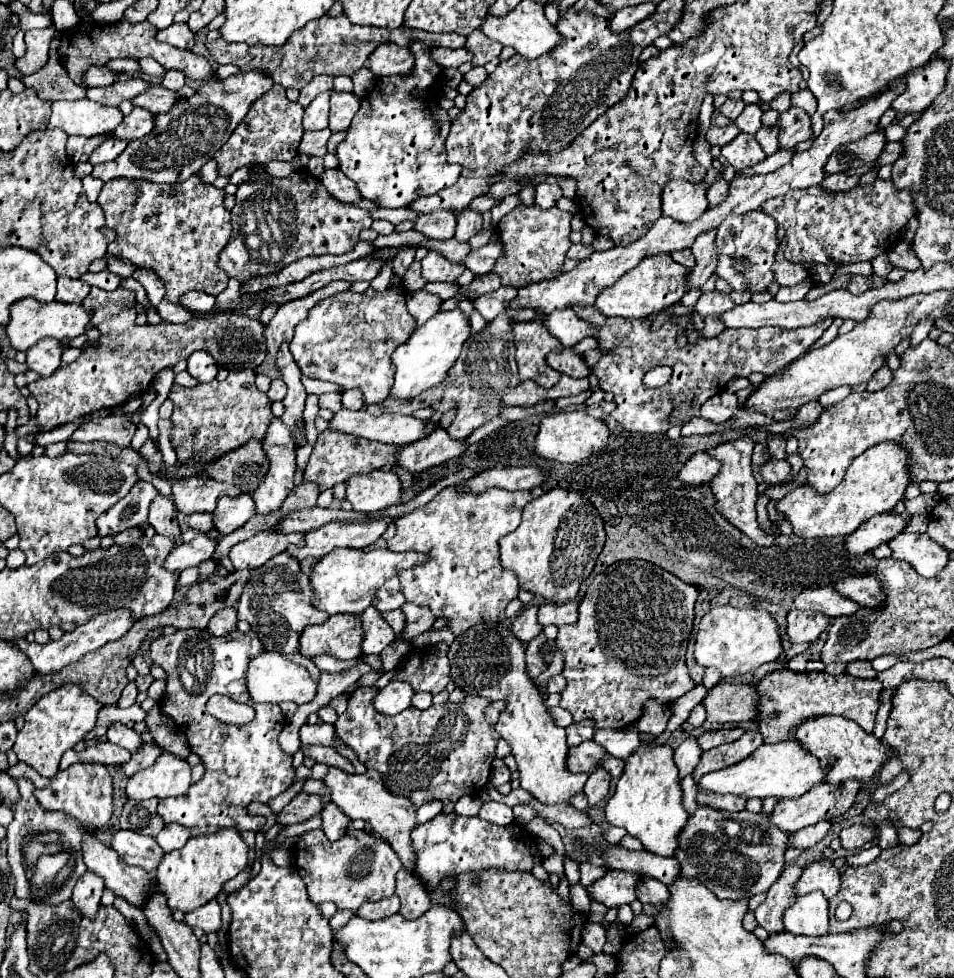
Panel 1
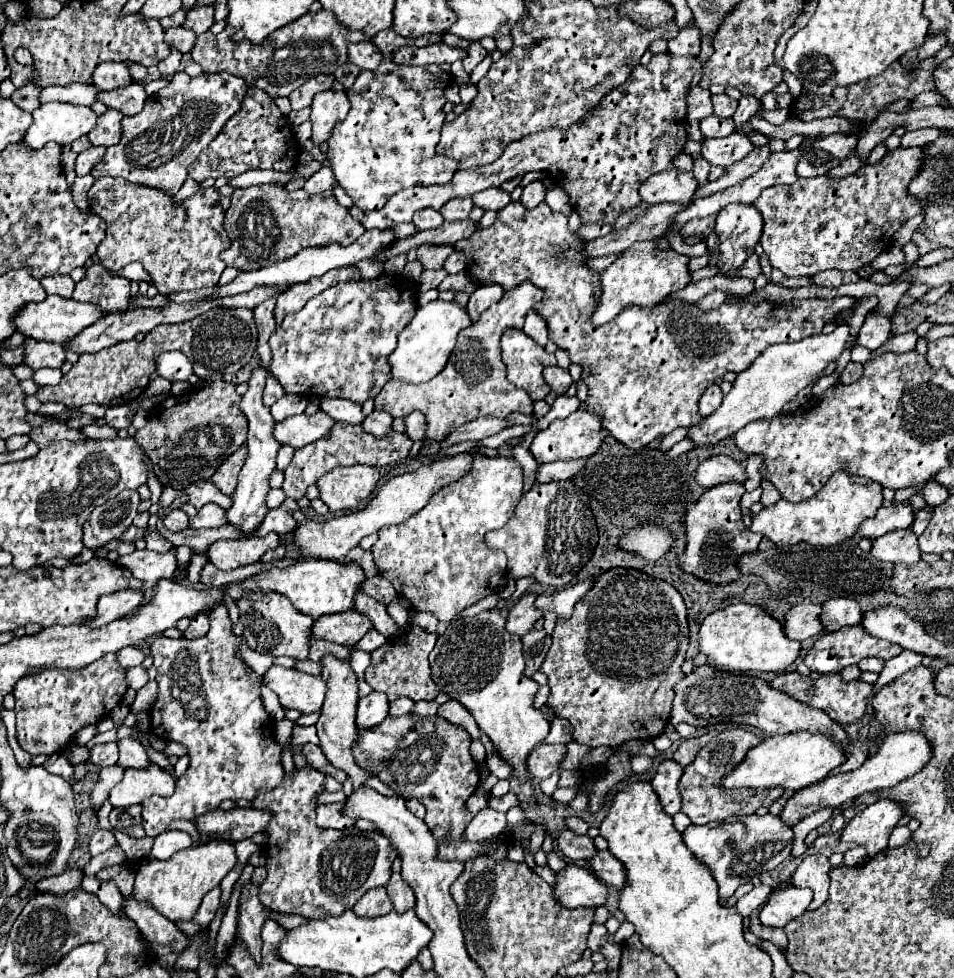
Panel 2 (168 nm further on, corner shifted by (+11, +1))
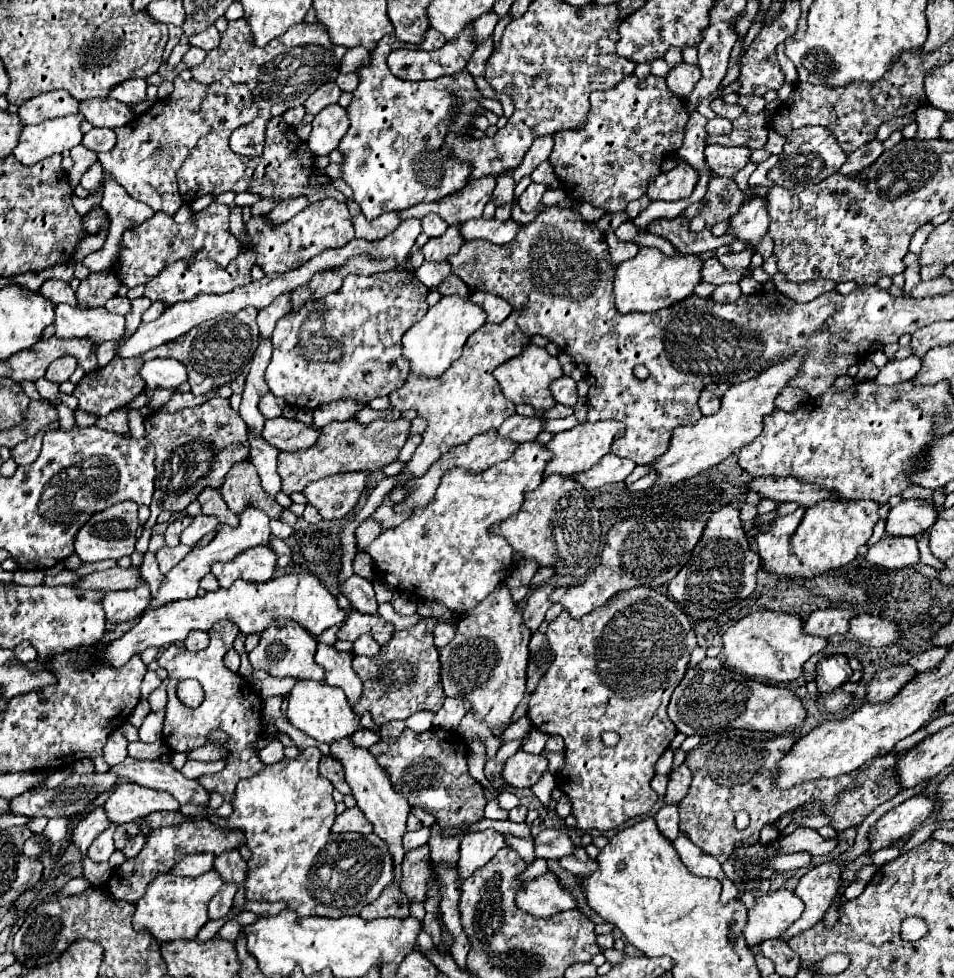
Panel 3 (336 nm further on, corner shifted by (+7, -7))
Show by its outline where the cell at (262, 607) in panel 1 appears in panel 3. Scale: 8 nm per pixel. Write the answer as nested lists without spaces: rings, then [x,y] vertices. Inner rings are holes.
[[[287,621],[283,629],[277,629],[273,625],[273,629],[265,631],[265,637],[261,637],[259,645],[249,653],[249,663],[253,669],[263,669],[271,677],[295,677],[297,681],[311,679],[325,683],[325,673],[315,663],[315,647],[315,637],[309,637],[309,633],[305,633],[305,629],[301,629],[301,625],[297,625],[295,621]]]

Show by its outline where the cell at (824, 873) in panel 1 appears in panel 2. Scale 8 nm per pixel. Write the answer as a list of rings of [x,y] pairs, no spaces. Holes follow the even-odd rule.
[[[809,855],[801,861],[793,875],[793,885],[795,887],[811,887],[813,889],[813,909],[825,903],[827,893],[829,893],[829,859],[823,855]]]

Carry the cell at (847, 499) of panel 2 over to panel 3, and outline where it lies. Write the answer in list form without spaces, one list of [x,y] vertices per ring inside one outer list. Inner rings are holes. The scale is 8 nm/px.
[[[821,501],[805,509],[799,527],[789,535],[785,533],[785,517],[777,517],[771,531],[755,537],[761,567],[779,579],[811,579],[831,569],[845,567],[857,557],[859,549],[867,545],[873,525],[879,521],[877,509],[879,503],[875,501]]]

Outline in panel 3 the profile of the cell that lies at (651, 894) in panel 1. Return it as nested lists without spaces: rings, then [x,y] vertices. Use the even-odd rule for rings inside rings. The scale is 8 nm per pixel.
[[[577,847],[573,849],[571,855],[561,857],[559,865],[577,877],[583,877],[585,873],[591,873],[593,869],[597,869],[597,863],[593,859],[587,859],[587,853],[583,847]]]

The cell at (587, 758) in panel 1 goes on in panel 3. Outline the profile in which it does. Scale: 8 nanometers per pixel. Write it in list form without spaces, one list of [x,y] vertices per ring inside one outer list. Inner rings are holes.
[[[519,749],[515,755],[511,755],[505,761],[505,765],[501,769],[501,777],[505,779],[507,785],[525,789],[525,787],[531,787],[533,783],[537,783],[537,779],[547,769],[547,765],[549,763],[543,755],[531,755],[531,753],[525,753],[523,749]]]

